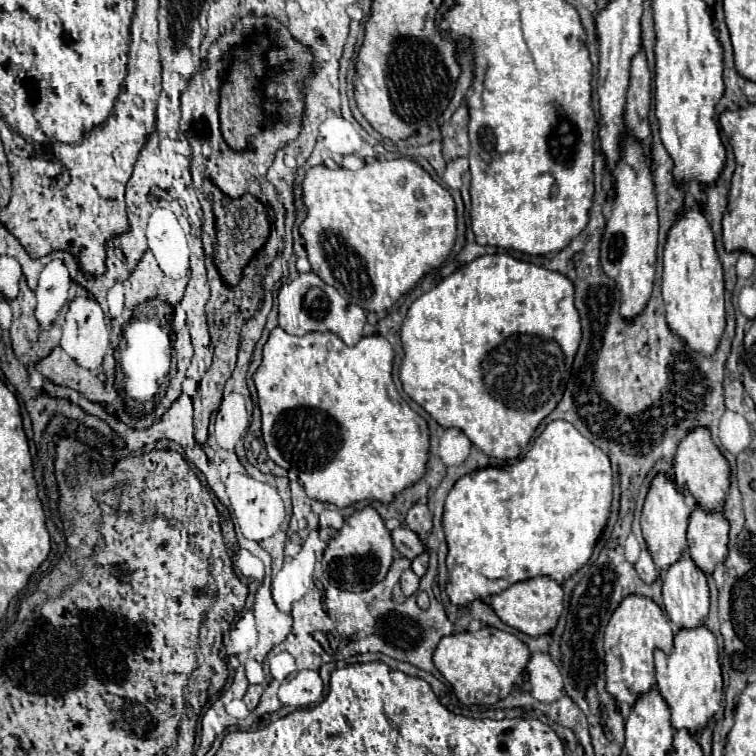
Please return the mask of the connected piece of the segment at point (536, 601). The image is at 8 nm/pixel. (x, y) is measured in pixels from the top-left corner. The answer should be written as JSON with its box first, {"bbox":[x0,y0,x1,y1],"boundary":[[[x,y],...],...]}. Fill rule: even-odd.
{"bbox":[443,421,613,637],"boundary":[[[567,421],[547,423],[519,461],[463,475],[449,491],[443,513],[443,529],[449,547],[447,569],[451,603],[467,605],[475,599],[487,601],[493,595],[491,607],[503,623],[517,627],[531,637],[551,633],[563,611],[563,589],[559,583],[569,579],[589,561],[595,543],[607,525],[611,495],[613,477],[609,457]]]}

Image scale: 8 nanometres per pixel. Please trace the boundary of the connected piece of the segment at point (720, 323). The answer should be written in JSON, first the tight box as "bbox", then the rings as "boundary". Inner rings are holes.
{"bbox":[663,209,725,357],"boundary":[[[689,209],[671,227],[663,251],[663,299],[669,329],[689,345],[689,349],[711,357],[725,331],[723,307],[723,267],[715,253],[715,239],[701,209]]]}

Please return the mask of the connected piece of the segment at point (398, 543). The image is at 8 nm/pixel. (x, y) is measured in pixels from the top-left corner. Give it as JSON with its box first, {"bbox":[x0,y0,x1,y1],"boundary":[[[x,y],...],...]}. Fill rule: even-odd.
{"bbox":[393,525,425,559],"boundary":[[[399,525],[397,529],[393,529],[393,545],[395,549],[407,557],[407,559],[415,559],[417,555],[421,555],[425,549],[423,549],[423,543],[419,539],[417,533],[413,533],[409,527],[405,525]]]}

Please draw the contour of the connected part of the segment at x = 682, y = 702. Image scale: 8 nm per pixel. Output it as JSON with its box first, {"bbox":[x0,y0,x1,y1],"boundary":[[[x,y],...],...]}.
{"bbox":[655,625,723,737],"boundary":[[[705,625],[677,631],[671,655],[665,655],[659,649],[655,651],[655,681],[671,711],[673,729],[687,729],[693,737],[697,731],[703,731],[709,719],[721,709],[723,699],[723,679],[715,635]]]}

